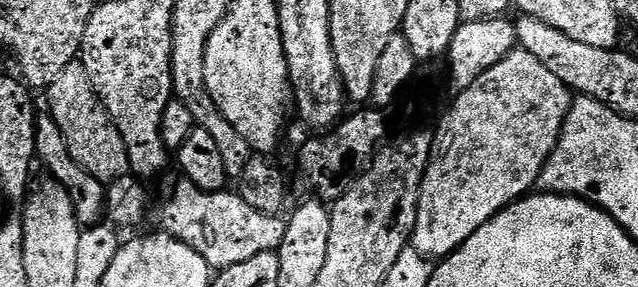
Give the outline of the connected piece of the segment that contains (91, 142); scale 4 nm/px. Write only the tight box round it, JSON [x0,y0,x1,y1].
[50,70,129,182]

